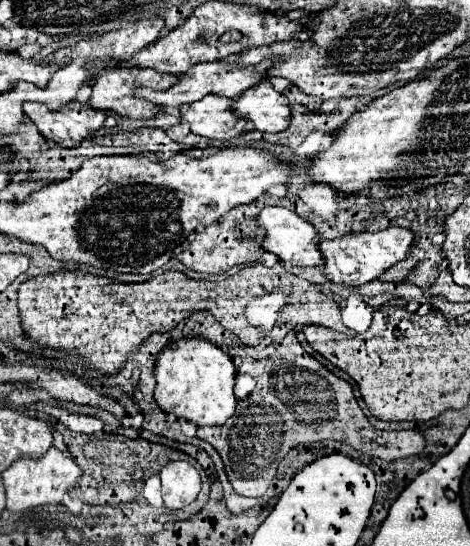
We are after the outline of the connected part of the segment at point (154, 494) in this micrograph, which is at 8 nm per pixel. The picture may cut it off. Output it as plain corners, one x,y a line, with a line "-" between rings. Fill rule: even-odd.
151,475
145,481
145,489
143,489
143,497
153,505
153,507
163,507
163,497
161,497
161,481
159,475

